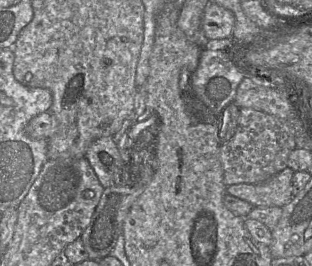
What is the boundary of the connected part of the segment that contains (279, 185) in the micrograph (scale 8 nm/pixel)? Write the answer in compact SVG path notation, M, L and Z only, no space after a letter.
M286 167L260 183L239 183L227 186L226 193L252 204L254 207L283 207L292 195L292 178L295 171Z

